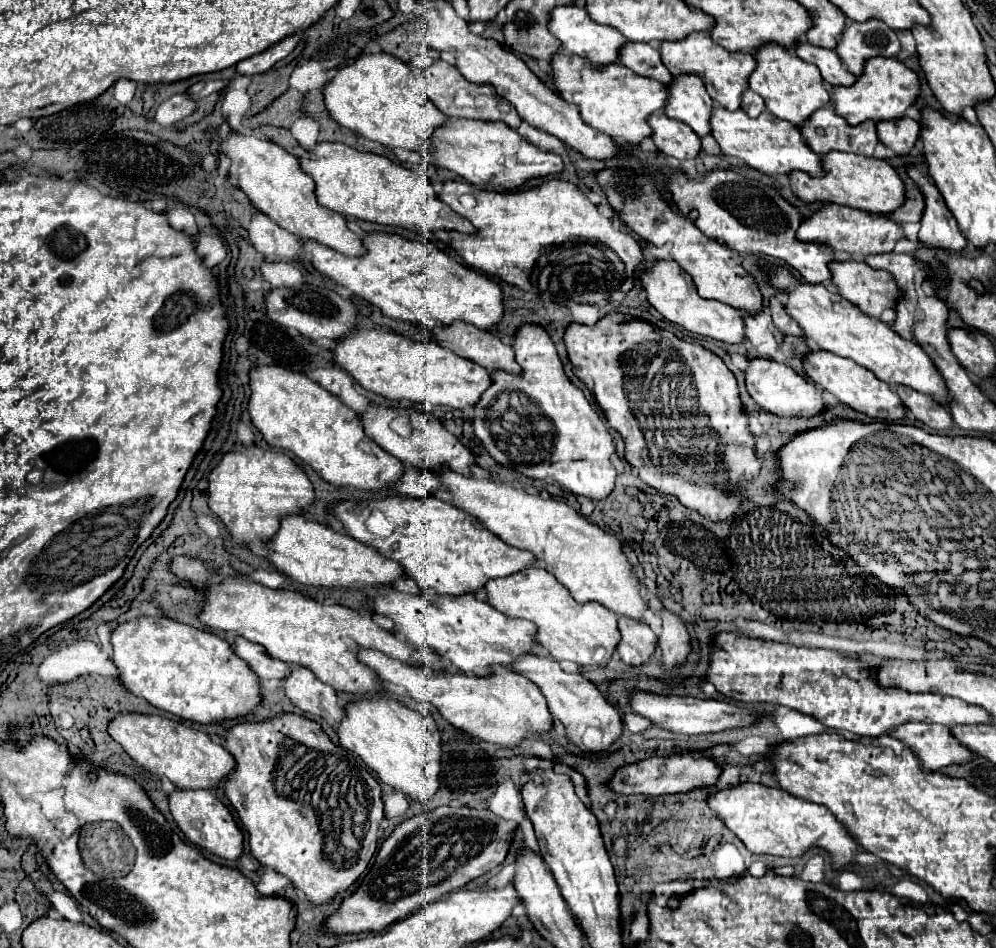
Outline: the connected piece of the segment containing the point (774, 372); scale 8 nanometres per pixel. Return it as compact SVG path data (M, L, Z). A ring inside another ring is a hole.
M750 360L750 368L746 370L746 386L750 396L760 404L762 410L772 412L784 418L812 418L826 410L826 402L822 398L822 388L814 382L796 374L790 366L780 364L776 360Z

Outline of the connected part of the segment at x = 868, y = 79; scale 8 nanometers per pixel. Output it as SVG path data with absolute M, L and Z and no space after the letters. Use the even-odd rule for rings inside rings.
M872 58L866 62L866 74L856 80L854 86L848 88L832 88L836 114L842 114L852 126L874 120L898 120L906 116L906 110L918 100L920 96L920 78L914 70L910 70L904 62L896 58Z

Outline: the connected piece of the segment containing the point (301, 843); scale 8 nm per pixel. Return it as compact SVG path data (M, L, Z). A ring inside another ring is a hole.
M282 714L282 716L278 716L278 718L272 718L272 720L260 722L260 724L252 724L252 722L236 724L234 728L228 730L226 748L230 750L230 754L232 754L234 760L236 760L236 770L234 770L234 774L226 780L224 790L226 790L226 796L228 796L230 804L236 808L238 818L240 818L244 830L248 832L252 856L254 856L262 866L268 866L268 868L276 870L278 874L286 876L298 890L302 890L302 892L306 894L306 898L308 898L312 904L328 904L328 902L332 902L338 894L350 890L350 886L368 870L370 858L374 856L376 846L378 846L378 828L380 828L380 822L382 822L382 818L384 818L384 804L382 804L380 784L378 784L378 780L366 770L366 766L362 766L362 768L350 768L350 766L354 766L354 758L352 758L348 752L344 752L340 746L336 746L336 744L324 734L324 730L320 728L318 722L308 720L308 718L304 718L304 716L296 716L296 714Z

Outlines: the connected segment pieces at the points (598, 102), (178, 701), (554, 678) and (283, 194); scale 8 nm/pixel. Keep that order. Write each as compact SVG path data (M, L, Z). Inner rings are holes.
M558 52L554 54L552 70L554 70L552 80L560 90L560 96L580 108L586 124L594 126L600 132L610 134L612 138L628 142L630 146L638 146L644 138L652 136L648 118L656 110L664 108L668 102L668 86L664 86L658 80L638 76L622 64L590 66L586 58Z
M142 616L140 620L120 624L112 632L110 642L114 648L112 662L126 690L164 712L198 724L246 718L262 702L260 680L284 680L292 670L290 664L270 658L264 646L246 638L238 636L230 646L228 640L212 632L168 618ZM252 670L258 672L258 676Z
M530 654L522 656L512 666L512 670L526 676L528 680L532 680L542 690L542 694L546 694L552 716L562 722L568 740L581 752L586 754L603 753L622 736L624 724L622 724L620 712L584 676L566 674L560 670L558 662L548 660L546 656L530 656Z
M230 132L224 140L220 140L218 152L230 158L230 176L238 176L240 190L260 212L270 216L278 226L296 234L300 240L316 240L346 256L364 256L366 248L362 244L362 238L346 226L346 218L342 214L318 204L314 180L284 148L254 136Z

